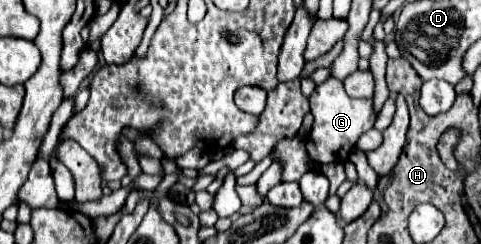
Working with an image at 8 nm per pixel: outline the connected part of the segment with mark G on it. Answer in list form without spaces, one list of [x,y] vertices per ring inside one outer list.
[[[327,78],[323,84],[319,84],[313,94],[309,96],[311,114],[313,114],[313,128],[307,140],[307,152],[313,162],[325,164],[325,162],[345,162],[355,148],[357,138],[371,130],[375,124],[375,112],[373,112],[373,100],[371,98],[351,98],[347,96],[343,82],[337,78]]]

